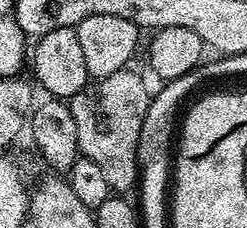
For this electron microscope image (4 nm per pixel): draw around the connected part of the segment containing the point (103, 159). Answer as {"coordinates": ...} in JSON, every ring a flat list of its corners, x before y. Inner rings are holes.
{"coordinates":[[125,69,118,73,110,73,108,77,89,82,87,87,82,88,78,94,72,96,68,107,73,114,75,128,77,130,77,145,79,154,83,158,96,162,102,169,106,181,110,181,113,192,128,193,138,183,138,156,142,151,142,139,140,135,145,134,144,119,147,116,150,102,148,87,132,72,132,69]]}

